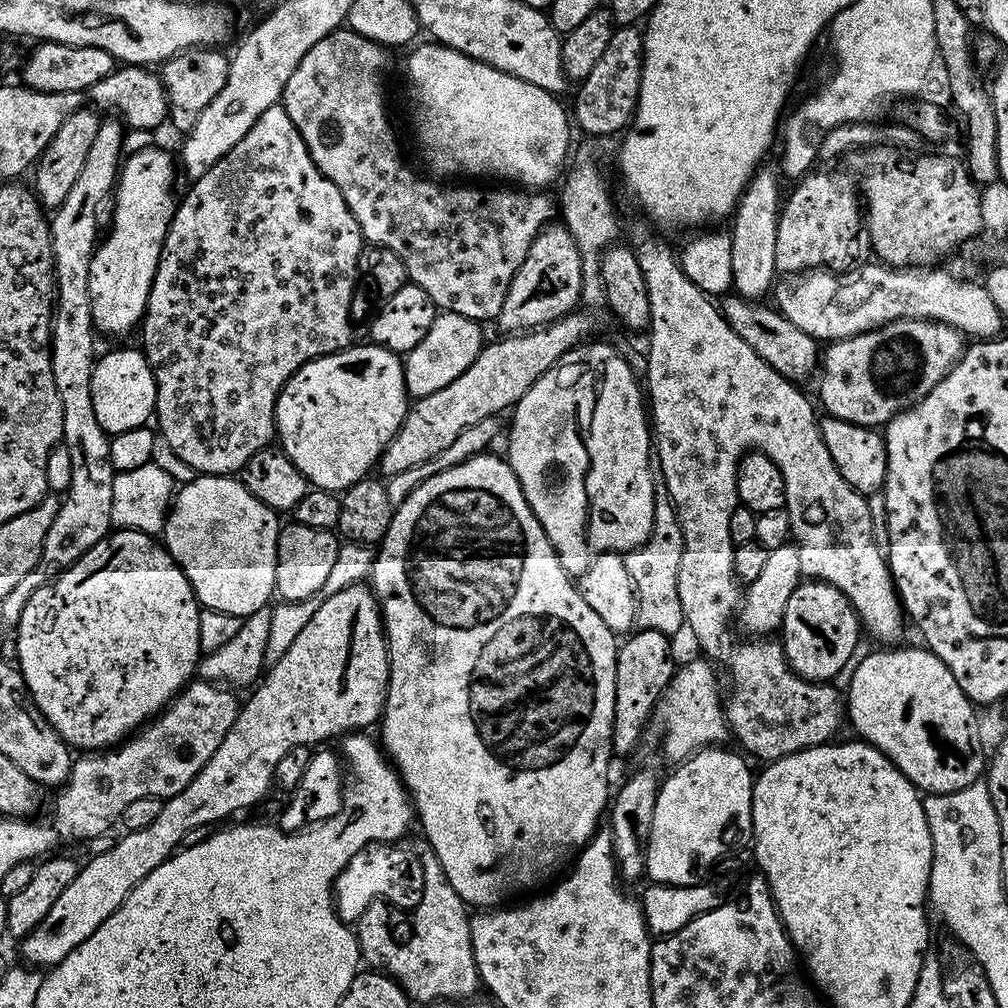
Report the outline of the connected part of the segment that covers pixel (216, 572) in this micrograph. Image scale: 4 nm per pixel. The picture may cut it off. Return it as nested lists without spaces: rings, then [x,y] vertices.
[[[200,474],[192,479],[196,480],[190,481],[181,492],[179,489],[175,493],[168,509],[168,518],[164,521],[162,543],[168,549],[168,553],[171,554],[173,562],[186,574],[186,578],[194,590],[196,601],[200,603],[201,609],[209,608],[210,611],[221,612],[224,615],[239,616],[241,618],[248,617],[254,614],[256,610],[268,606],[276,591],[276,555],[278,554],[278,538],[282,527],[281,517],[270,506],[258,502],[258,498],[254,498],[254,494],[250,494],[250,490],[246,490],[243,479],[237,478],[235,475],[205,476]]]

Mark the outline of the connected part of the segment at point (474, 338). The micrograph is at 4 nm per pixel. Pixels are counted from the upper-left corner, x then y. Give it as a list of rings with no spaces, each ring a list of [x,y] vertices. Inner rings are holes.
[[[451,310],[441,311],[434,318],[430,330],[426,330],[426,338],[418,342],[418,346],[411,348],[403,357],[404,381],[408,387],[409,397],[419,398],[426,394],[434,394],[434,390],[442,390],[442,386],[450,386],[462,370],[478,358],[480,349],[486,343],[481,321],[472,320],[460,312]]]

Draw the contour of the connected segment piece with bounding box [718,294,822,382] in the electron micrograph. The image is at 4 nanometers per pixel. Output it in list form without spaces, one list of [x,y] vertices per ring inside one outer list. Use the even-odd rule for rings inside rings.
[[[728,294],[719,301],[720,313],[726,318],[728,325],[758,353],[778,374],[782,374],[788,380],[801,382],[808,375],[815,373],[818,368],[818,361],[822,356],[821,345],[806,330],[798,330],[794,322],[790,322],[785,316],[781,316],[775,307],[767,308],[764,302],[748,300],[739,294]]]

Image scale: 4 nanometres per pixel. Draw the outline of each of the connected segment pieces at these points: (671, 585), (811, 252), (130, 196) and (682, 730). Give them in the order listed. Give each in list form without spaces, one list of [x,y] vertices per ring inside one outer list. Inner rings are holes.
[[[656,470],[653,471],[652,481],[656,499],[652,533],[648,535],[647,542],[624,556],[624,565],[626,570],[630,570],[630,578],[636,587],[636,624],[650,632],[675,634],[686,624],[678,596],[678,570],[684,550],[684,531],[676,517],[670,490],[666,490],[666,478]]]
[[[840,172],[807,173],[795,185],[792,193],[780,205],[778,218],[778,239],[774,242],[774,262],[780,274],[799,274],[813,270],[830,272],[851,272],[861,264],[869,263],[873,255],[872,239],[868,233],[865,213],[862,211],[862,200],[858,195],[857,185],[851,175],[843,176]]]
[[[140,148],[132,157],[123,161],[118,173],[118,183],[114,189],[116,209],[112,212],[112,229],[108,237],[96,245],[90,262],[90,302],[92,303],[92,323],[104,332],[128,332],[144,319],[150,286],[154,282],[160,252],[164,248],[164,236],[172,221],[174,199],[172,183],[178,176],[178,164],[164,148]]]
[[[699,659],[692,660],[689,664],[681,663],[677,667],[656,704],[654,720],[655,723],[660,723],[660,732],[664,735],[664,756],[671,762],[683,762],[703,748],[723,745],[724,739],[729,739],[730,736],[716,672],[707,659]]]

